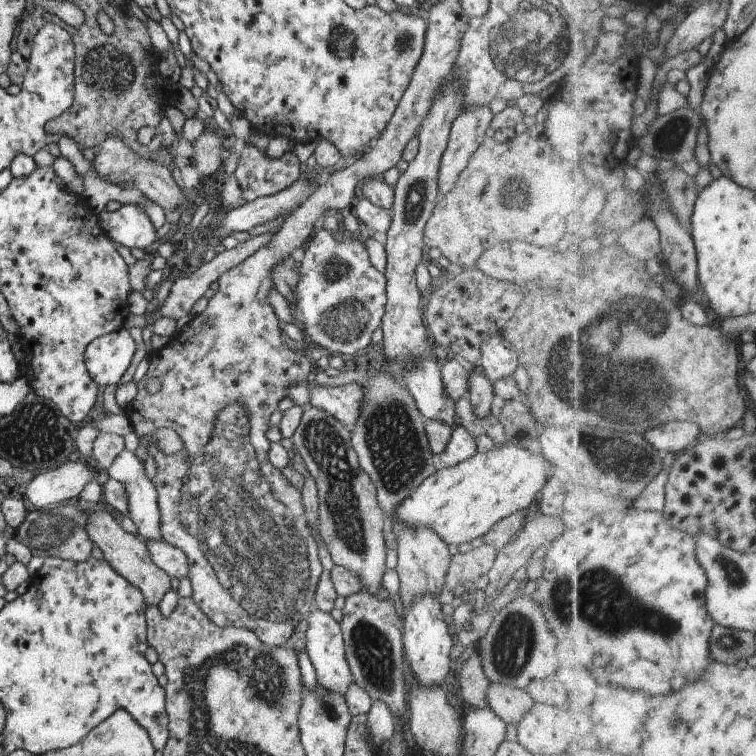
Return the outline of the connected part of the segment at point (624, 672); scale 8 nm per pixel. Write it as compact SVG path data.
M584 503L578 516L569 522L559 525L556 537L552 539L551 546L543 556L543 570L541 577L534 580L535 590L531 598L539 604L541 612L551 634L556 638L557 663L563 670L583 676L604 684L614 684L627 690L640 690L647 694L669 694L673 690L683 688L687 682L695 682L707 666L713 662L711 654L711 641L714 636L715 618L711 616L707 606L707 589L710 588L710 576L703 564L699 562L697 540L692 534L677 530L667 522L662 512L651 510L611 510L603 516L597 515L595 510Z

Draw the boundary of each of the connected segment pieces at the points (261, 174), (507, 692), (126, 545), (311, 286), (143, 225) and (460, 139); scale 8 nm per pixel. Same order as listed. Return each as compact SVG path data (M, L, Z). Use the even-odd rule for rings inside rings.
M245 142L234 171L240 188L240 202L251 202L259 197L273 196L291 186L299 175L299 160L289 150L279 158L267 158L263 150Z
M489 683L485 698L489 704L488 707L505 724L513 726L519 724L523 714L527 714L527 710L533 706L533 700L525 690L503 686L503 684Z
M86 511L87 524L85 524L85 532L89 536L91 542L95 542L95 546L101 550L104 561L113 568L113 570L131 583L141 592L143 602L146 606L158 606L161 598L171 590L170 576L167 576L163 570L155 566L151 562L147 552L147 546L137 534L132 535L124 532L120 525L117 524L115 518L106 512Z
M319 227L316 234L313 234L313 236L310 236L307 239L307 242L302 246L301 251L303 258L300 259L299 282L295 284L295 290L293 290L293 294L295 294L295 296L293 296L293 300L295 300L295 302L293 302L293 306L291 307L292 318L303 331L309 347L317 347L327 354L342 354L344 358L347 358L353 354L353 352L357 352L358 350L365 348L365 346L371 342L371 334L377 330L377 328L380 328L381 317L383 316L383 312L385 312L384 308L385 303L387 302L384 273L377 272L377 270L371 266L367 251L361 243L361 240L350 237L345 232L343 238L337 239L335 233Z
M135 200L129 204L121 204L113 212L103 209L98 214L98 224L112 242L117 242L127 248L145 250L157 240L155 228Z
M471 106L462 108L451 123L449 138L437 170L439 197L453 188L455 180L486 137L491 118L493 114L488 106Z

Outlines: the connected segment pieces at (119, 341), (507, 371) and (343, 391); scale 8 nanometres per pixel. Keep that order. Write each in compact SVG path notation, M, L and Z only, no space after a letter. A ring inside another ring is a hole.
M123 328L91 340L82 354L90 380L98 386L116 385L134 350L133 339Z
M500 334L490 336L485 342L481 342L479 352L481 356L476 365L491 384L499 378L512 376L513 370L517 367L515 350Z
M353 382L341 386L315 386L308 383L309 405L320 408L343 426L353 428L363 408L363 384Z

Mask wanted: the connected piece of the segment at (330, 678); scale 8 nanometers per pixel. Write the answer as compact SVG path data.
M312 607L307 617L307 630L305 630L305 652L311 662L316 682L323 686L323 690L345 696L351 683L351 673L344 655L344 644L339 624L325 612Z

